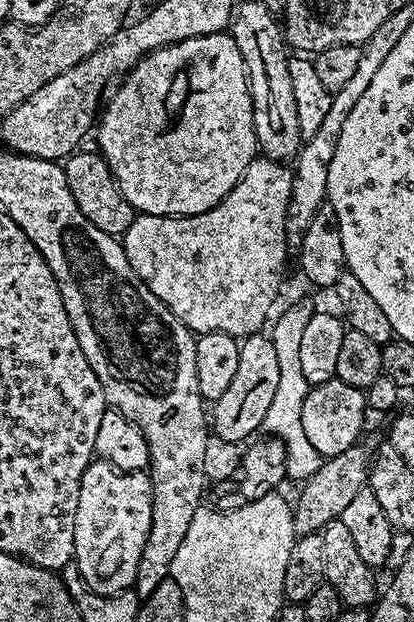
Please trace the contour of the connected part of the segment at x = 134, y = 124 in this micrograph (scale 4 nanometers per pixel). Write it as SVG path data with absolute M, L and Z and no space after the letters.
M230 33L193 37L152 51L123 76L110 95L97 119L97 151L115 175L115 183L125 201L136 212L145 215L205 213L235 188L245 169L257 157L259 142L253 125L251 80L247 77L241 49L237 49L237 41Z

